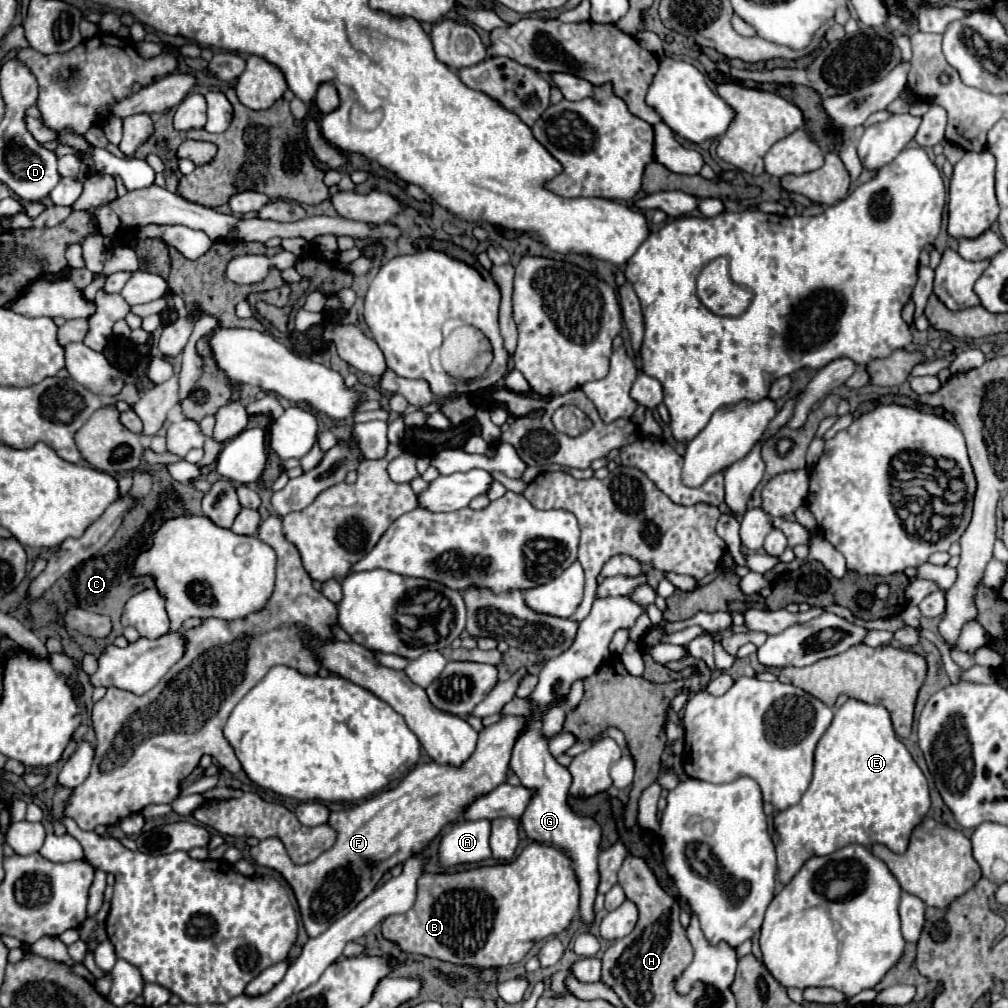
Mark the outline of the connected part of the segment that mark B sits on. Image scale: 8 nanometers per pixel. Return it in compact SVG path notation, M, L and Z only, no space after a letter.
M530 843L512 863L478 867L462 873L424 873L418 883L416 905L404 915L390 915L382 921L382 935L400 945L406 953L420 953L448 963L474 967L502 967L522 961L530 949L562 933L578 911L578 881L570 867L570 859L556 847Z

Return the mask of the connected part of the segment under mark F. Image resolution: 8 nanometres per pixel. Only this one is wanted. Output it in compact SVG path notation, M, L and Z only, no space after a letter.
M502 715L502 719L498 723L486 727L480 733L478 747L474 751L474 759L470 759L470 763L466 763L466 767L442 767L434 761L424 763L424 765L416 765L400 781L398 787L394 787L390 791L382 791L382 793L370 797L366 803L356 805L352 809L342 809L342 811L330 813L328 825L338 833L338 841L312 863L294 865L284 849L284 843L278 837L262 839L256 847L250 847L250 859L256 865L270 867L270 869L278 871L288 881L288 885L292 887L292 891L296 895L300 915L302 915L302 925L304 925L306 933L310 937L318 937L330 923L334 923L334 919L340 919L350 909L354 909L362 899L366 899L376 889L378 881L384 877L386 871L390 871L392 867L396 867L398 863L404 863L406 859L410 859L414 855L420 855L432 843L432 839L446 825L456 821L478 797L488 795L490 791L494 791L498 785L502 785L506 781L508 771L510 771L510 757L512 757L514 743L524 733L524 729L526 729L526 719L522 715L506 715L506 717Z

